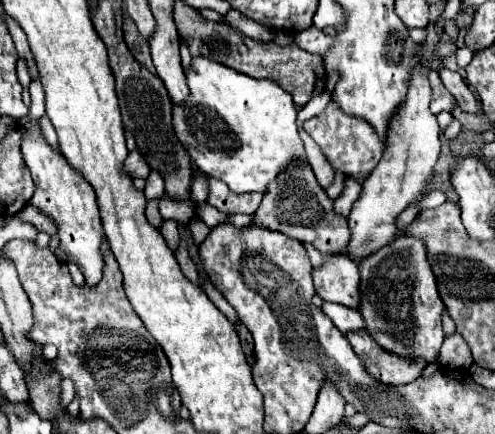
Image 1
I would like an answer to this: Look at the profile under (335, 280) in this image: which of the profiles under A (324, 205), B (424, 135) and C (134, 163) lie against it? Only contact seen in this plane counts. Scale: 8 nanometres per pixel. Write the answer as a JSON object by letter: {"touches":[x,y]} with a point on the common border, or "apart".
{"A":{"touches":[335,253]},"B":{"touches":[352,259]},"C":"apart"}

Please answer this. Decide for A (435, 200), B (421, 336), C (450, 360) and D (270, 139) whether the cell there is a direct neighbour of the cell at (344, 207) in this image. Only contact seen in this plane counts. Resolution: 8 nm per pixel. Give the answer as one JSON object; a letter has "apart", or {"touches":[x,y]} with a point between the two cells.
{"A":"apart","B":"apart","C":"apart","D":"apart"}

